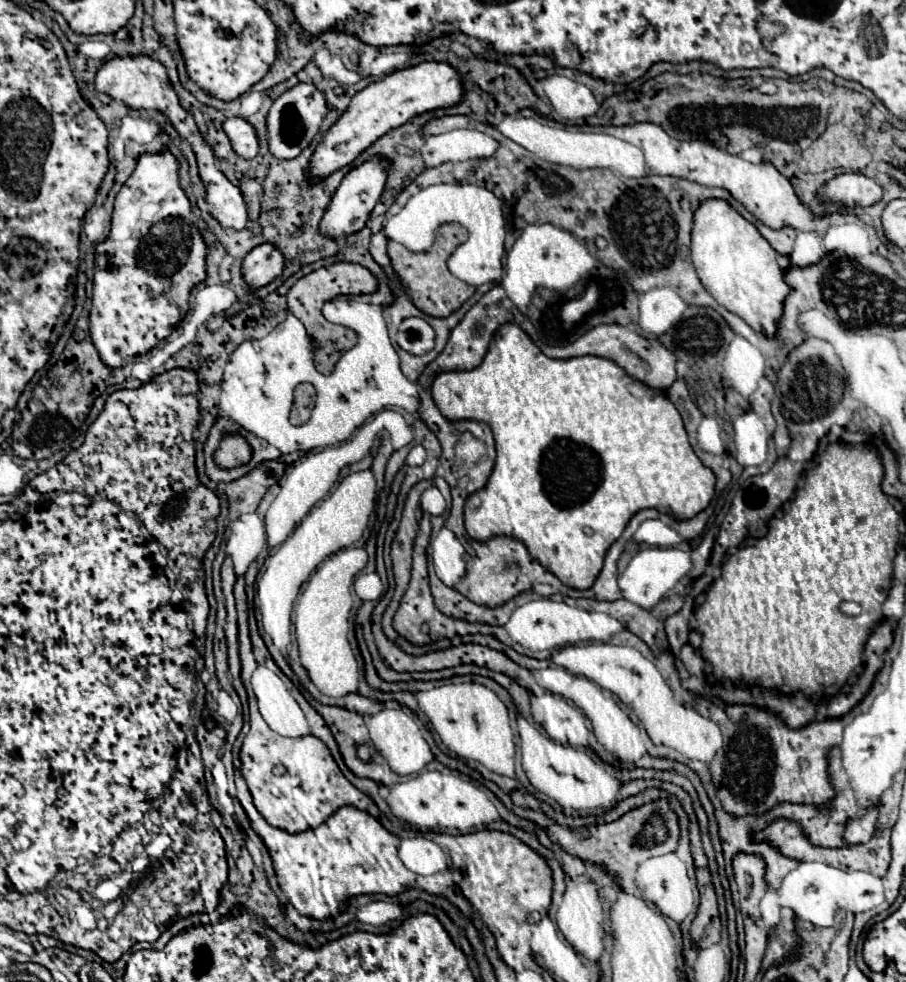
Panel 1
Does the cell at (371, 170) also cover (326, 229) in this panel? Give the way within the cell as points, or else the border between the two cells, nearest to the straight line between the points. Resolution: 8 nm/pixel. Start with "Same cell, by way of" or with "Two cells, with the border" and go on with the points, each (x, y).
Same cell, by way of (341, 206)

